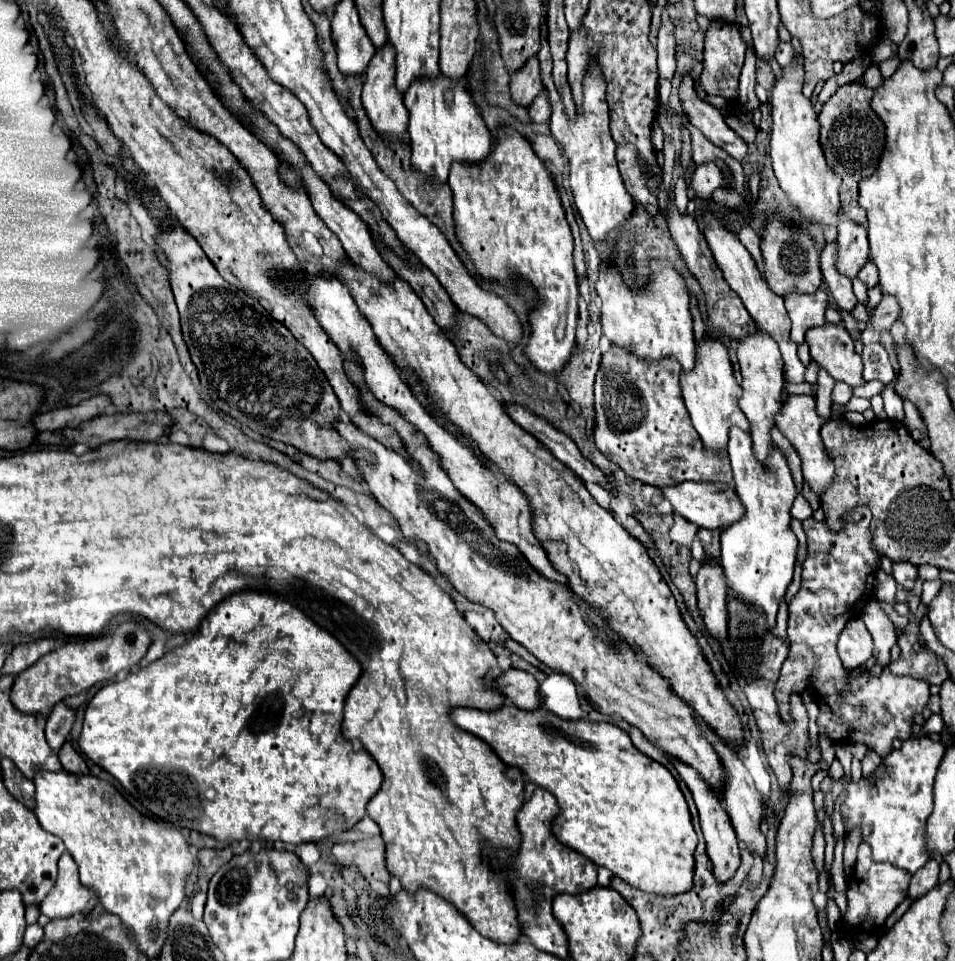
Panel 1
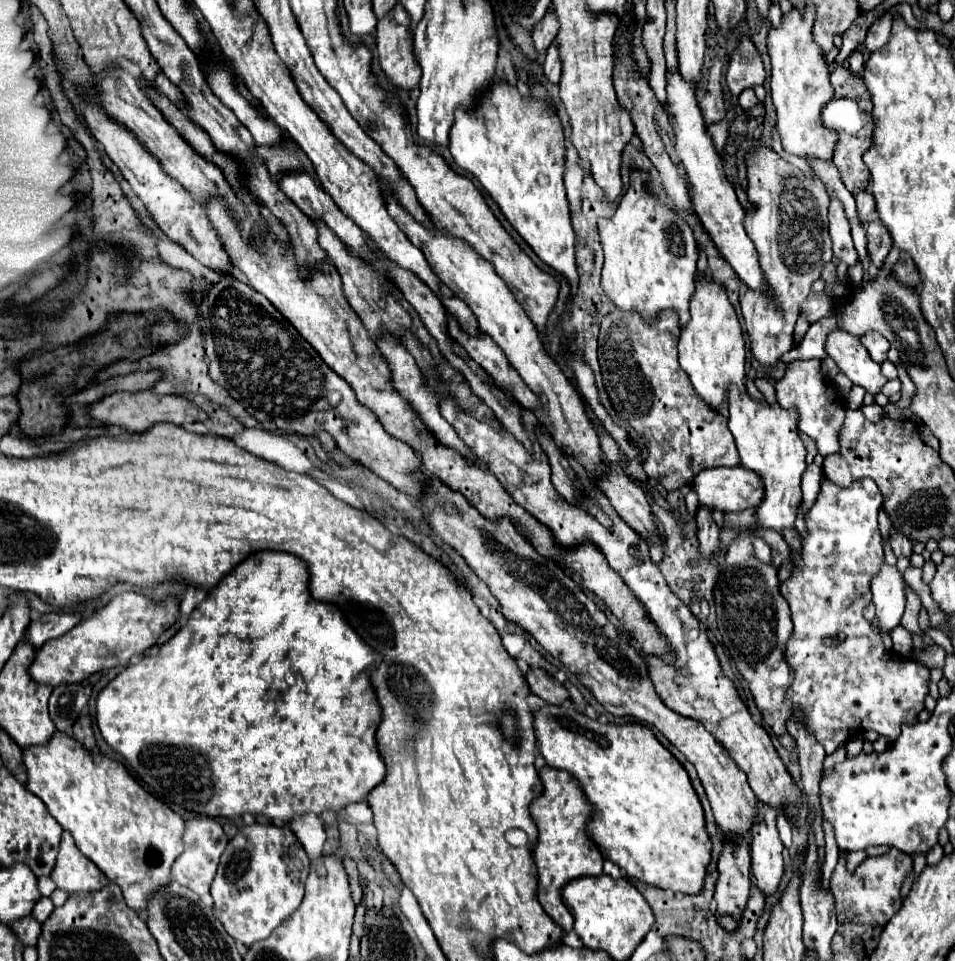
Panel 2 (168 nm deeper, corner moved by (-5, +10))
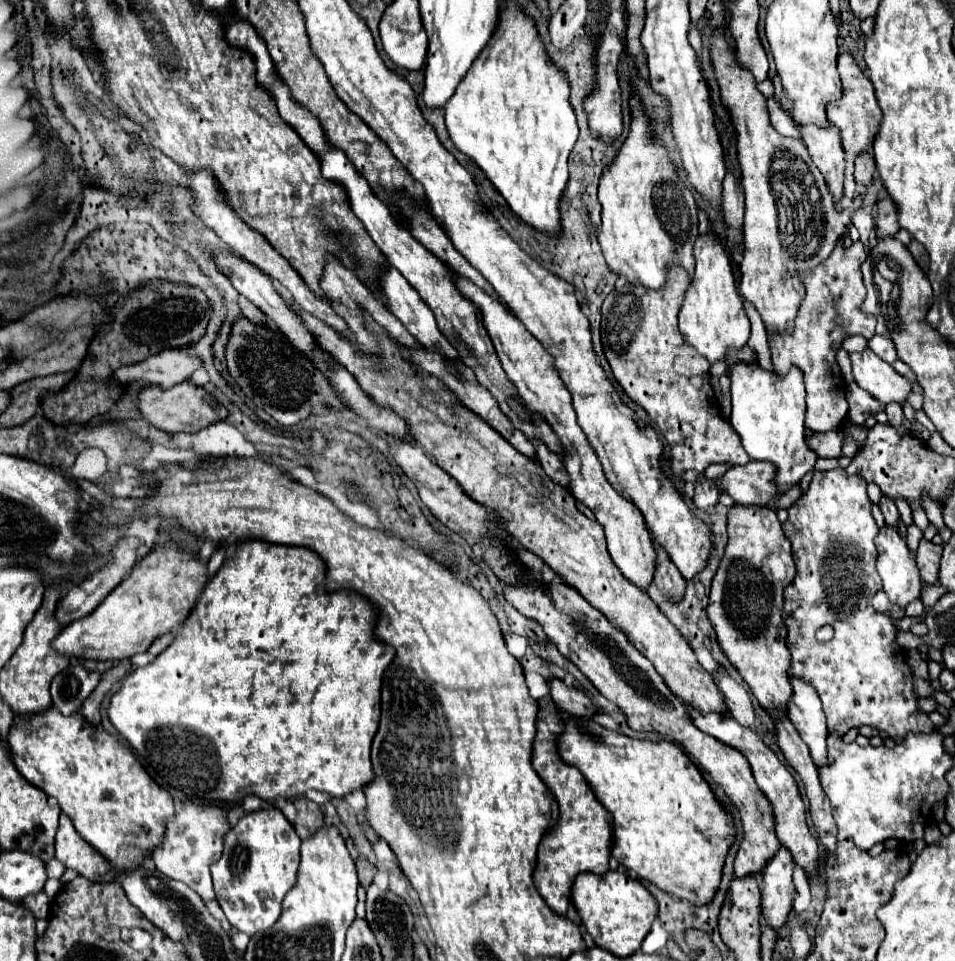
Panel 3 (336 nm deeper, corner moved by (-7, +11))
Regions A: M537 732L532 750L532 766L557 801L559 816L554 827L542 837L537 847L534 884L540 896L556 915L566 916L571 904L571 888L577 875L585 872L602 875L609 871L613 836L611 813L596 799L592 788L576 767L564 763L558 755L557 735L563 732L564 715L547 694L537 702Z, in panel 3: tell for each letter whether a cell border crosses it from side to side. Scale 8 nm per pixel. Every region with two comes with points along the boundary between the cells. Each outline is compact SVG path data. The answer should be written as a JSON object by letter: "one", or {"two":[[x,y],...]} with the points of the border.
{"A":"one"}

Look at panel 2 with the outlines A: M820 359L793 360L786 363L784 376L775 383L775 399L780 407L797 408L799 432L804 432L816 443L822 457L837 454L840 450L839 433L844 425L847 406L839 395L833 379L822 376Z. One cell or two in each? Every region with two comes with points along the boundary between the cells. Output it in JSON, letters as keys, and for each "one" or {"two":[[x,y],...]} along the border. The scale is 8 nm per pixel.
{"A":"one"}

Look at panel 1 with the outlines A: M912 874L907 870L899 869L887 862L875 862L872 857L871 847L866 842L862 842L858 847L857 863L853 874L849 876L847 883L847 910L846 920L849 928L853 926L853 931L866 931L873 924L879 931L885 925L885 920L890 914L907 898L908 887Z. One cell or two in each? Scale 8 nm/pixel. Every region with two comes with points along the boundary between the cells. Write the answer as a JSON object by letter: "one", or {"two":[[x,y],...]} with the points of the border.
{"A":"one"}

